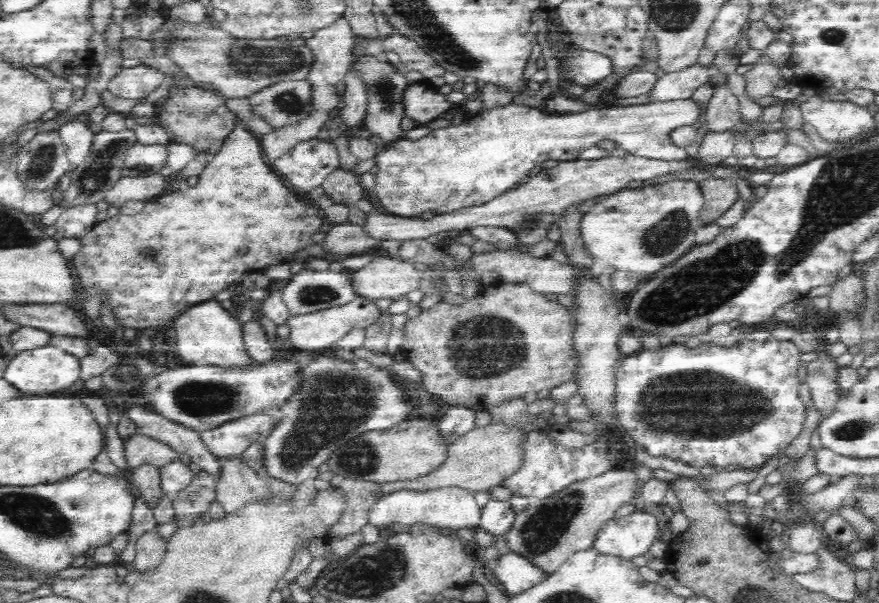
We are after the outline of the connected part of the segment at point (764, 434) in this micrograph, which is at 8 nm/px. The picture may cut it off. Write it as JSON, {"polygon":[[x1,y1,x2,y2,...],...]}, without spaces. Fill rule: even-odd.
{"polygon":[[773,334,768,336,766,342,744,338,744,340,738,340,730,348,722,348,714,344,700,344,696,348,684,348,682,344,674,344,662,350,642,350,642,352,637,351,631,355,621,356,614,372,614,418,617,420,619,430,627,432,633,444,641,444,650,456,665,456,670,460,680,461,696,468,706,466,726,468,735,464,742,469,759,469,772,456,783,455,784,450,798,438,798,434,804,428,806,406,797,391,797,386,802,379,802,371,805,368,805,363,800,361,802,353,792,341,780,340]]}

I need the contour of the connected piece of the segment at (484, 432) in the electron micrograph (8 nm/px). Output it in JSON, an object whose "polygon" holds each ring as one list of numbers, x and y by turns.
{"polygon":[[490,423,485,427,476,427,468,434,458,438,454,444,447,446,446,459,432,473,408,481,401,479,397,482,377,484,375,499,405,489,426,491,454,487,471,491,474,494,491,491,495,487,501,486,506,478,512,477,512,474,521,466,521,450,519,450,518,444,524,434,518,425,516,427,516,425]]}

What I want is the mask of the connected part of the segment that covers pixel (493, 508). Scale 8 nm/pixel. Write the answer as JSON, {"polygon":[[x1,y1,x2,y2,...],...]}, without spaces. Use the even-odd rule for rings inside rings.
{"polygon":[[490,499,481,508,479,528,494,537,506,535,515,522,515,514,508,501]]}

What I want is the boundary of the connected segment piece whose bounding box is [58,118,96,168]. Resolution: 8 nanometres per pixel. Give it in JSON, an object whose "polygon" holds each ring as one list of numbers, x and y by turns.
{"polygon":[[76,118,61,126,58,131,66,147,70,164,75,168,89,155,96,134,88,124]]}

